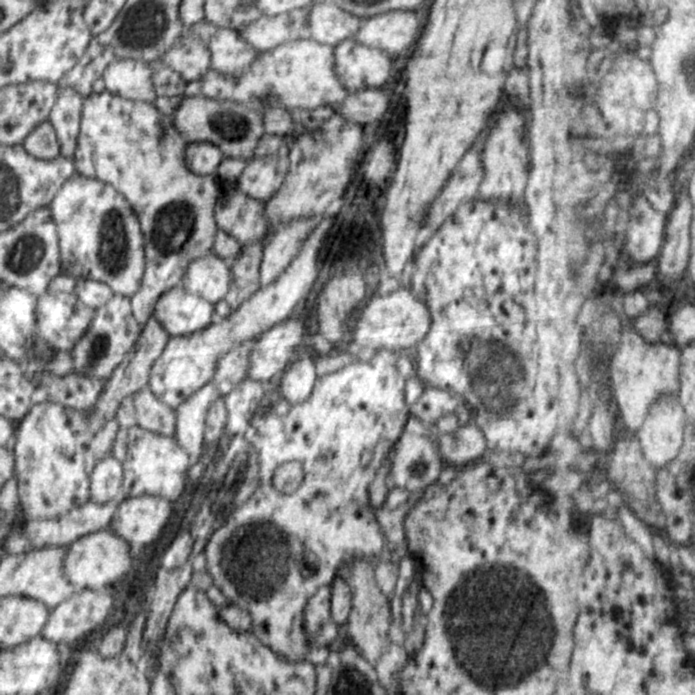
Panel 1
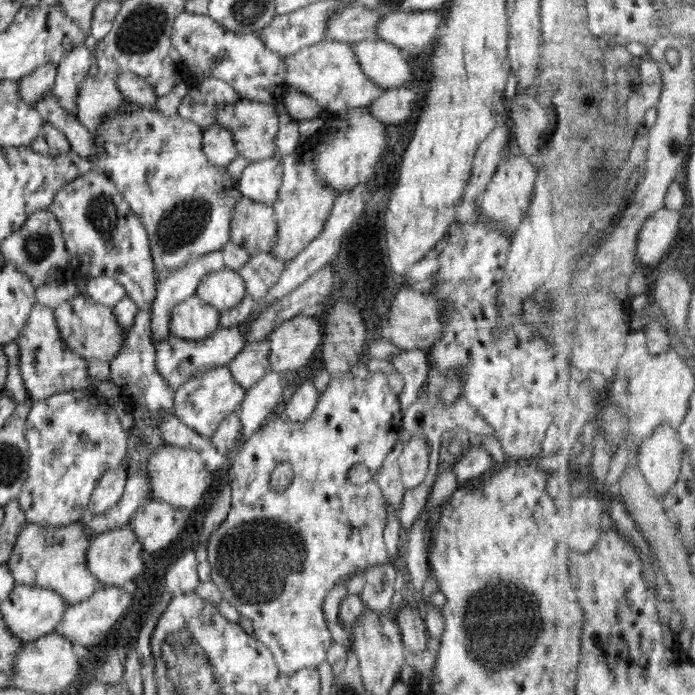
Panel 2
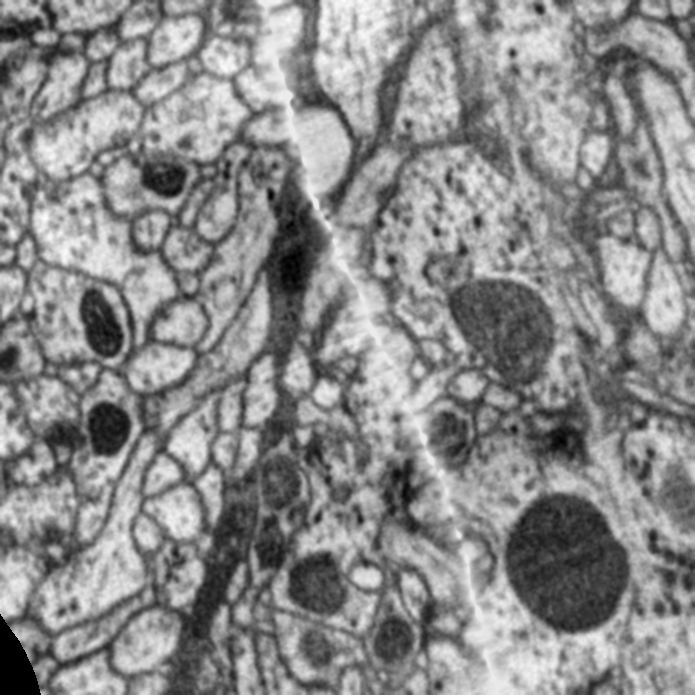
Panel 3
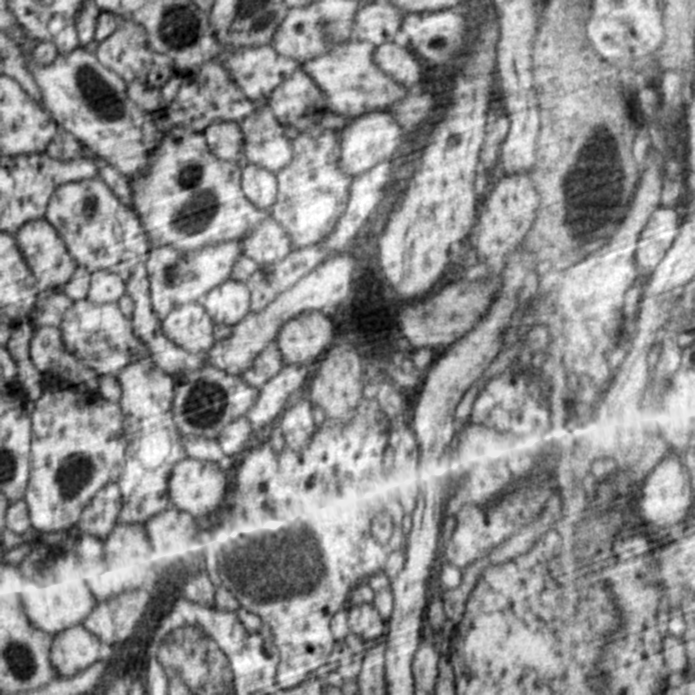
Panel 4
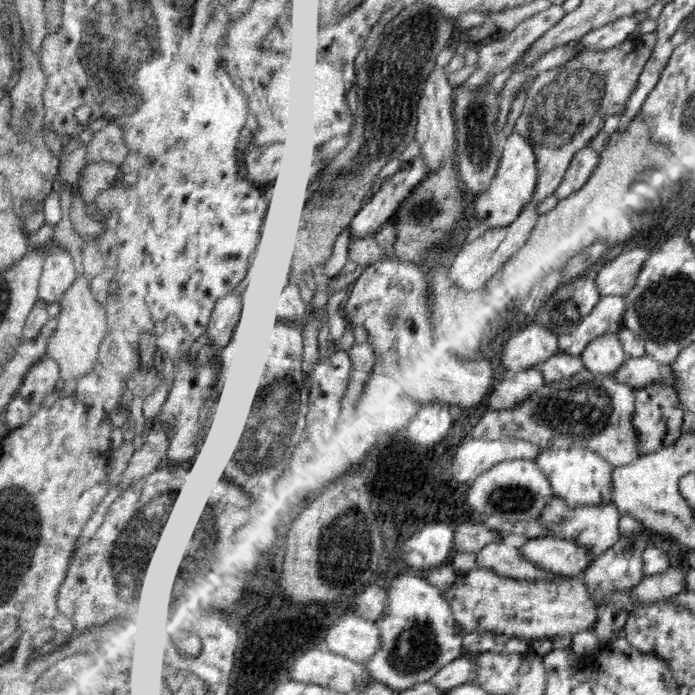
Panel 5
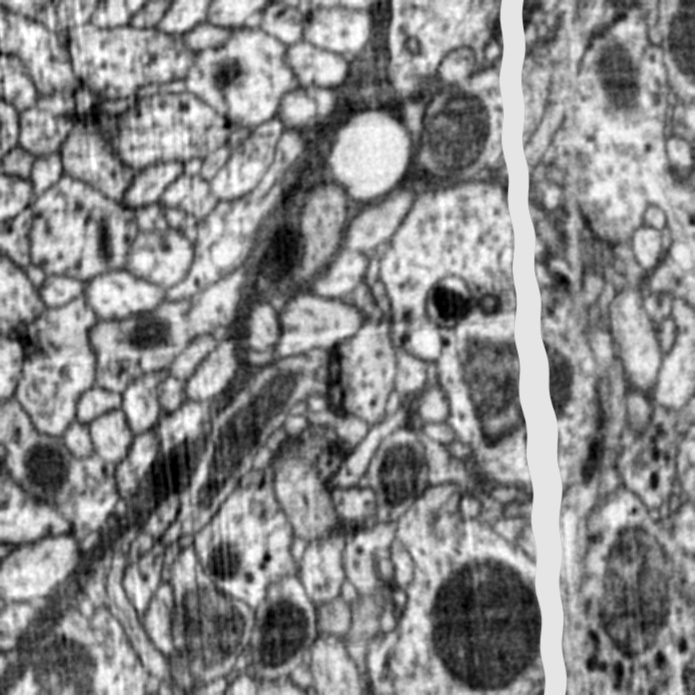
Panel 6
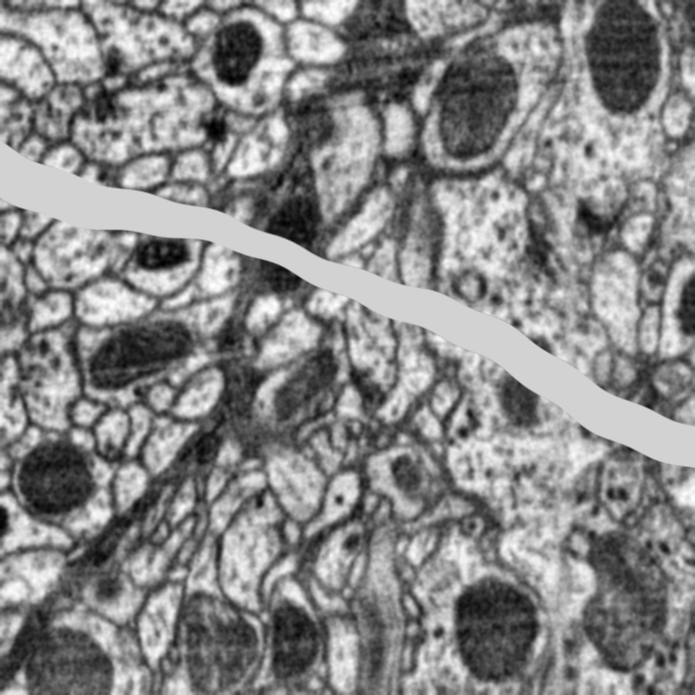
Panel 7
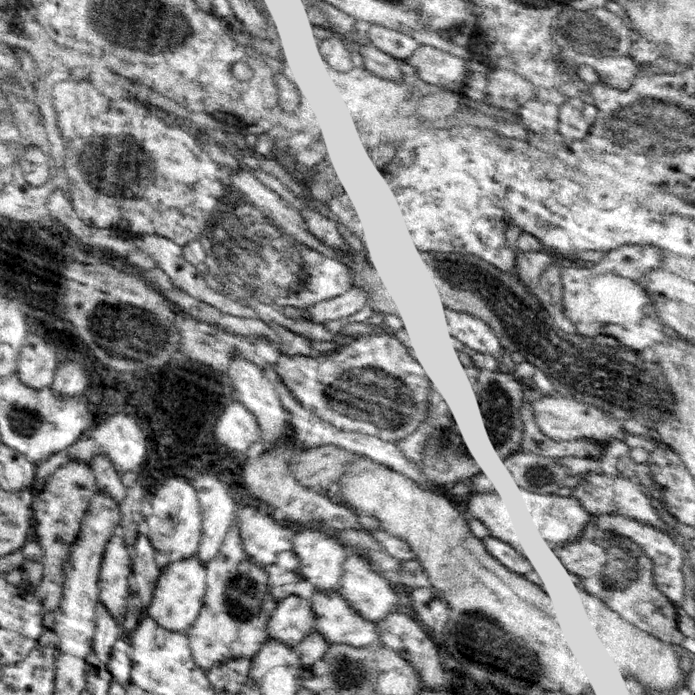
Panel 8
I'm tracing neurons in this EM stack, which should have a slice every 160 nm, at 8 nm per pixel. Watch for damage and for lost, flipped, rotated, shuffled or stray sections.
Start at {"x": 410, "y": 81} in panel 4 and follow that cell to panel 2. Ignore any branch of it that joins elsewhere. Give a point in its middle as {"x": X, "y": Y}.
{"x": 387, "y": 67}

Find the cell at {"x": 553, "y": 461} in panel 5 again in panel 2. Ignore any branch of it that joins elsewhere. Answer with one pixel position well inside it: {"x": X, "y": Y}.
{"x": 194, "y": 319}

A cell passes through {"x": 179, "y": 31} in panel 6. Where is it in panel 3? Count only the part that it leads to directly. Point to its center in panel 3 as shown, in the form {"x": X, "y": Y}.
{"x": 128, "y": 64}

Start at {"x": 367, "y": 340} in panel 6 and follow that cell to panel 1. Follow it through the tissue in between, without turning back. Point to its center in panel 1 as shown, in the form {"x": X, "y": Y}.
{"x": 276, "y": 550}

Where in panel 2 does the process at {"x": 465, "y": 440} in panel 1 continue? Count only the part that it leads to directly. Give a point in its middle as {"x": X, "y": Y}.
{"x": 477, "y": 463}

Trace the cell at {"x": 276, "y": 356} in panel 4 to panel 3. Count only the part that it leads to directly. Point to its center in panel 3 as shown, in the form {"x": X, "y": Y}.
{"x": 230, "y": 417}

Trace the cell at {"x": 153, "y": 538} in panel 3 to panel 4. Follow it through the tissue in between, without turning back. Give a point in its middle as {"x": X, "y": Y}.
{"x": 102, "y": 515}

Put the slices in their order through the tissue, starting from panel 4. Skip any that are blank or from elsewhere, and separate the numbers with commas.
4, 2, 1, 3, 6, 7, 5, 8

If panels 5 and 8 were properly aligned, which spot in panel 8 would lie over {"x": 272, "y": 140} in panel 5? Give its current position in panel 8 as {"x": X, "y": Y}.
{"x": 565, "y": 285}

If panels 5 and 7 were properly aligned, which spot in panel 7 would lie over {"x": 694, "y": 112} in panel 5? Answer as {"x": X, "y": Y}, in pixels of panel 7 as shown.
{"x": 89, "y": 677}

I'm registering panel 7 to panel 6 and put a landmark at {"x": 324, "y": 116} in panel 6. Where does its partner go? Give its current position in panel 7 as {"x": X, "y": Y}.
{"x": 344, "y": 95}

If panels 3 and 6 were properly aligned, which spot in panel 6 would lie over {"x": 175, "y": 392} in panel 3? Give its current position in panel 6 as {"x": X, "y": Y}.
{"x": 152, "y": 334}

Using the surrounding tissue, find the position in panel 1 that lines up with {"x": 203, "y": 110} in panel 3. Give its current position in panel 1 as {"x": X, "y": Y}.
{"x": 276, "y": 70}

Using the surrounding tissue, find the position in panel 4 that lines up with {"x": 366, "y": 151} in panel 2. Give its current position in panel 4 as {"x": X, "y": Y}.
{"x": 361, "y": 152}

